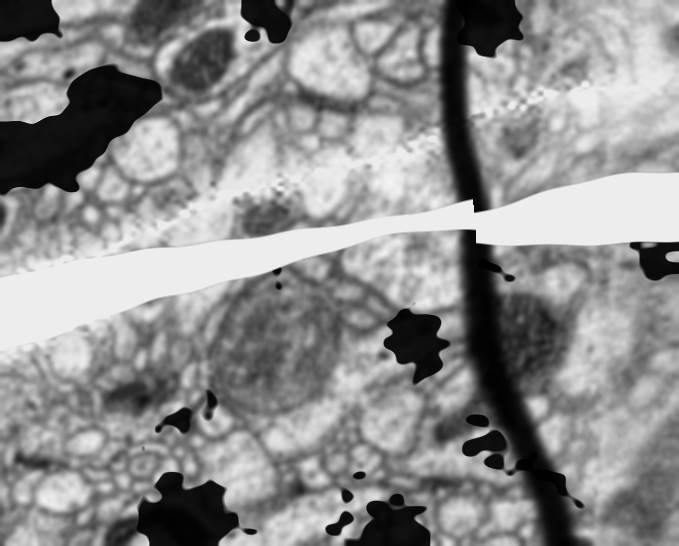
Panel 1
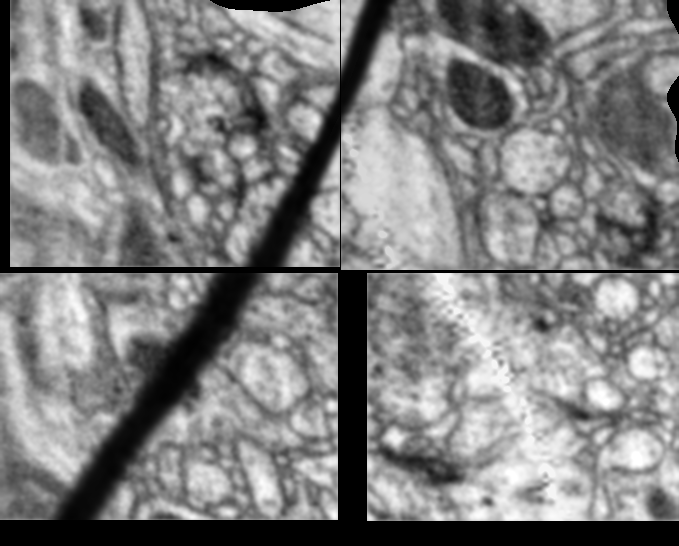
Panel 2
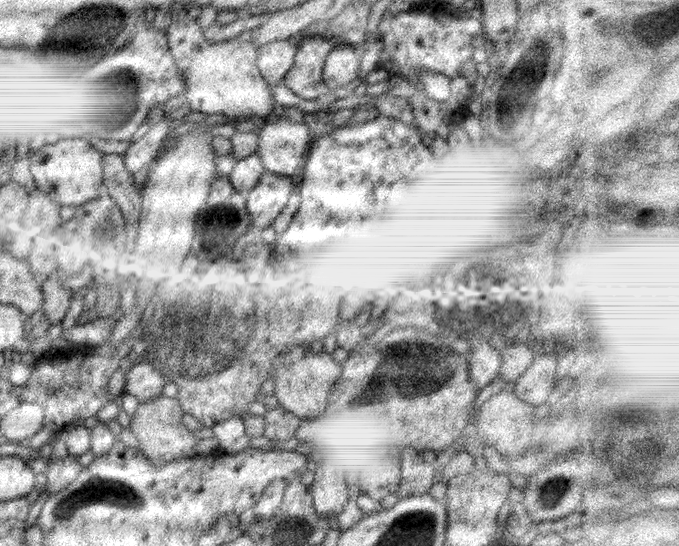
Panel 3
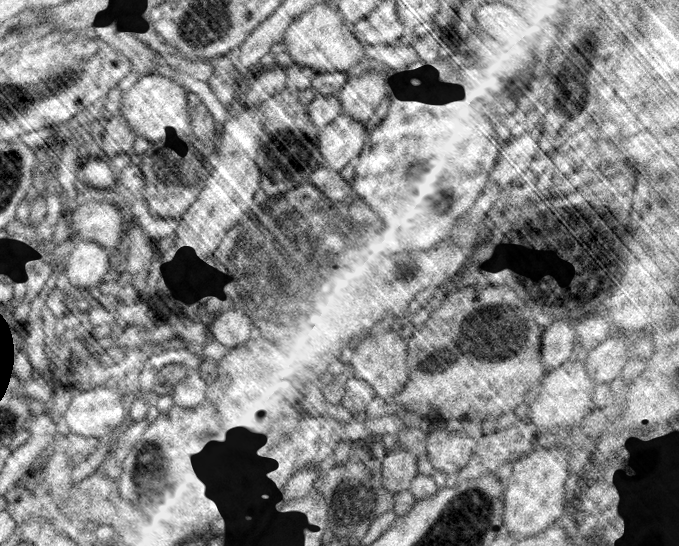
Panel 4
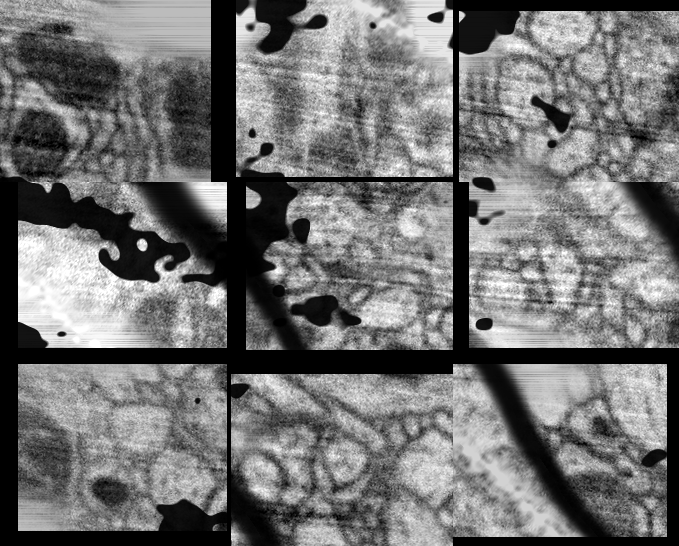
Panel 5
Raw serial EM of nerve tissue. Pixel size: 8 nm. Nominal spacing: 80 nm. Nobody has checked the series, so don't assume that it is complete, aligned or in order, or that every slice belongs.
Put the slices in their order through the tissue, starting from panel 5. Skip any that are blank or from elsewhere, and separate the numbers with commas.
5, 2, 3, 1, 4

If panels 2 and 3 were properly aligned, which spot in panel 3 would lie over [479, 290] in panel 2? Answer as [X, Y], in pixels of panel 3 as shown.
[133, 309]

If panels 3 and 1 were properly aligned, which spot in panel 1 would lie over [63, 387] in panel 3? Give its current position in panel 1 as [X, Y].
[134, 415]

